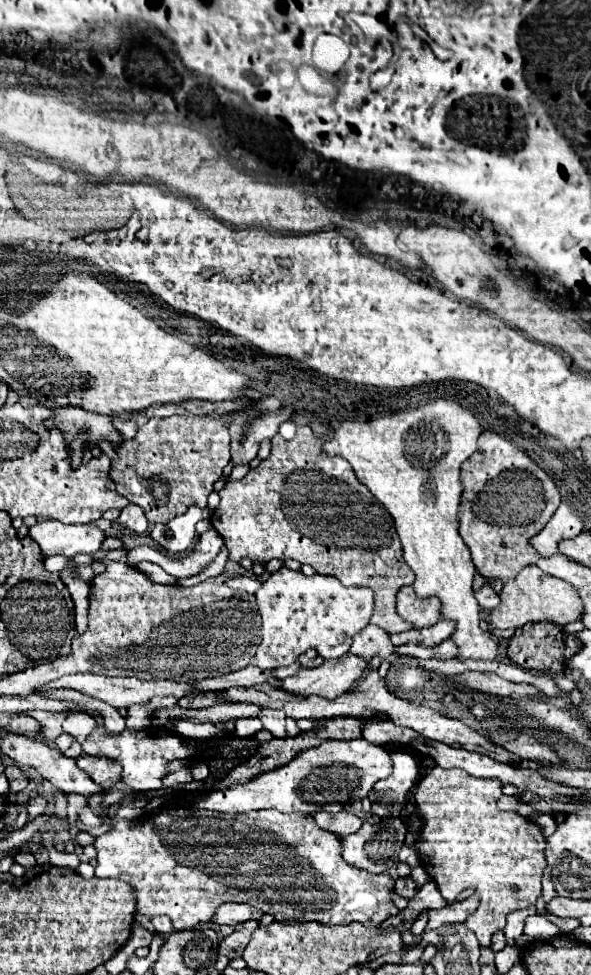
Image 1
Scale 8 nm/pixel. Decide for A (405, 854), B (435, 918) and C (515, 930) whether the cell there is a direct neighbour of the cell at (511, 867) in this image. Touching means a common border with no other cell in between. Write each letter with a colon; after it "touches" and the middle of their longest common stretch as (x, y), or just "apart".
A: touches (418, 855)
B: touches (476, 908)
C: touches (516, 910)

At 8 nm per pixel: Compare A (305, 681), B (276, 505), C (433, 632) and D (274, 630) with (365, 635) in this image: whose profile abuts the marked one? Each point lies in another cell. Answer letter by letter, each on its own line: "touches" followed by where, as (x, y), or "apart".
A: touches (359, 656)
B: touches (379, 627)
C: touches (391, 641)
D: touches (357, 633)

